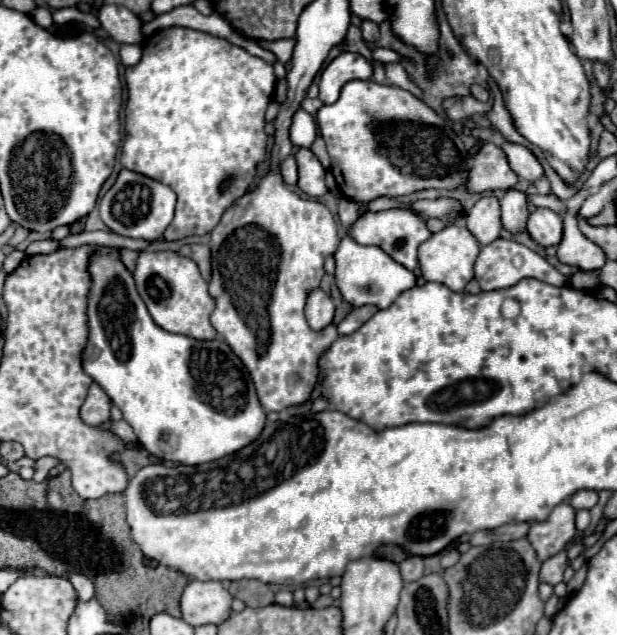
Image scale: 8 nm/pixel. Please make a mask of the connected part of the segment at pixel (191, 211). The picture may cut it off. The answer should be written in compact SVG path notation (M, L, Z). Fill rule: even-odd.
M180 26L154 32L142 42L142 48L142 60L136 66L128 66L124 74L128 104L120 162L124 168L146 174L176 192L176 214L164 230L164 240L204 236L212 232L222 214L246 194L258 172L258 164L266 160L268 136L264 132L264 114L274 96L274 68L270 62L248 54L226 38Z

